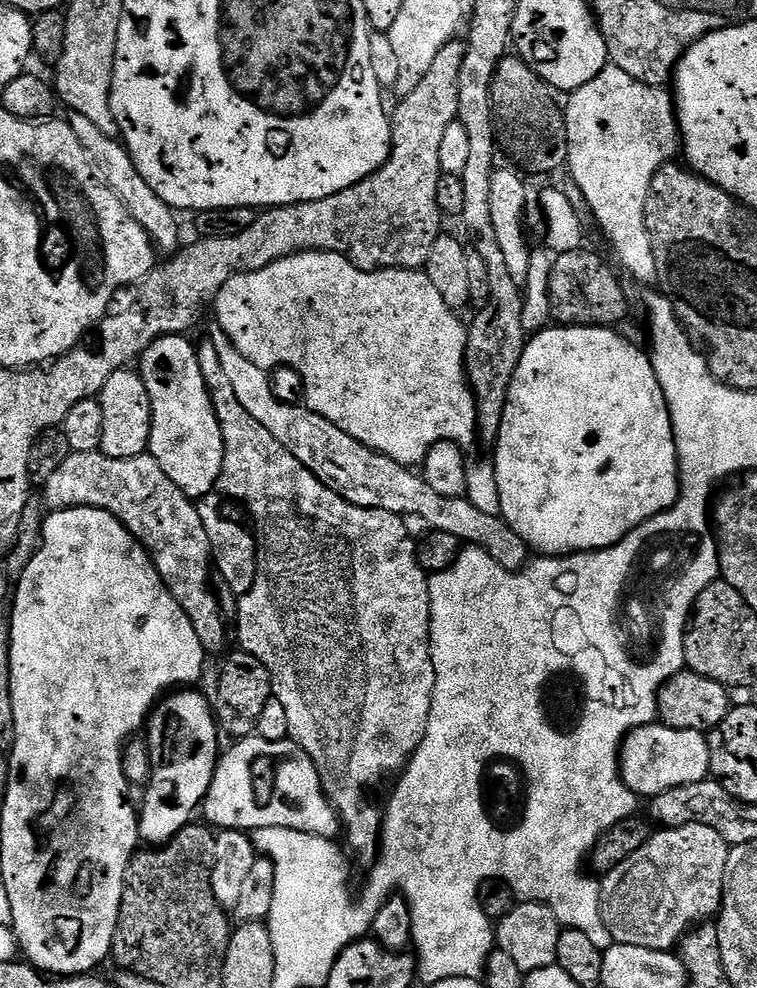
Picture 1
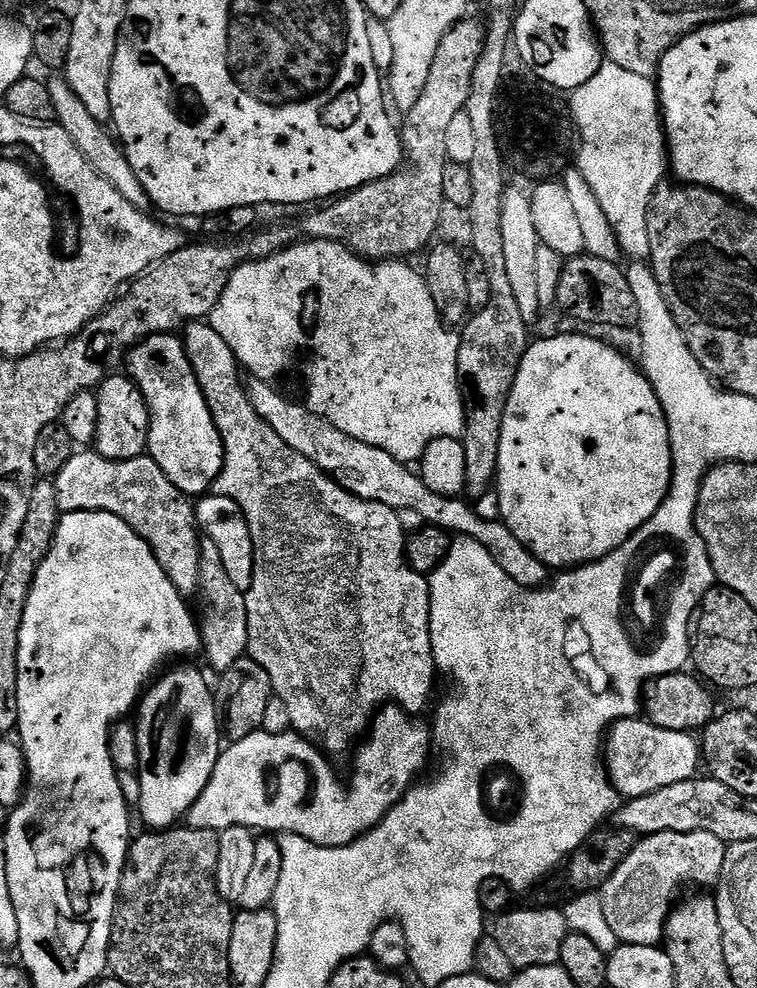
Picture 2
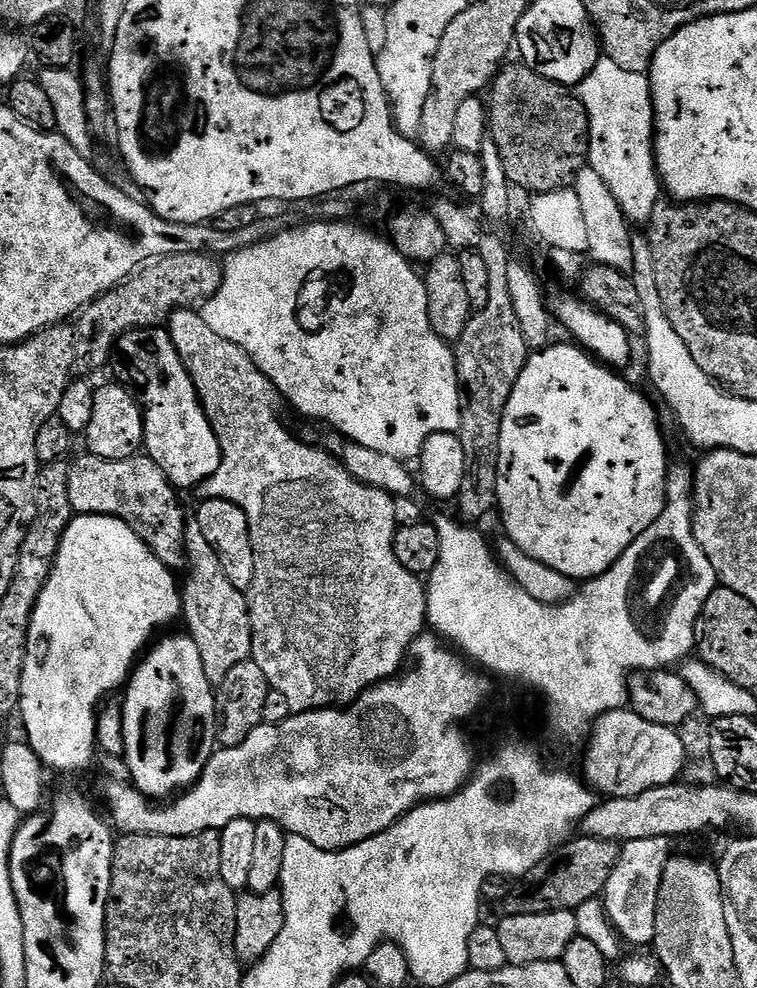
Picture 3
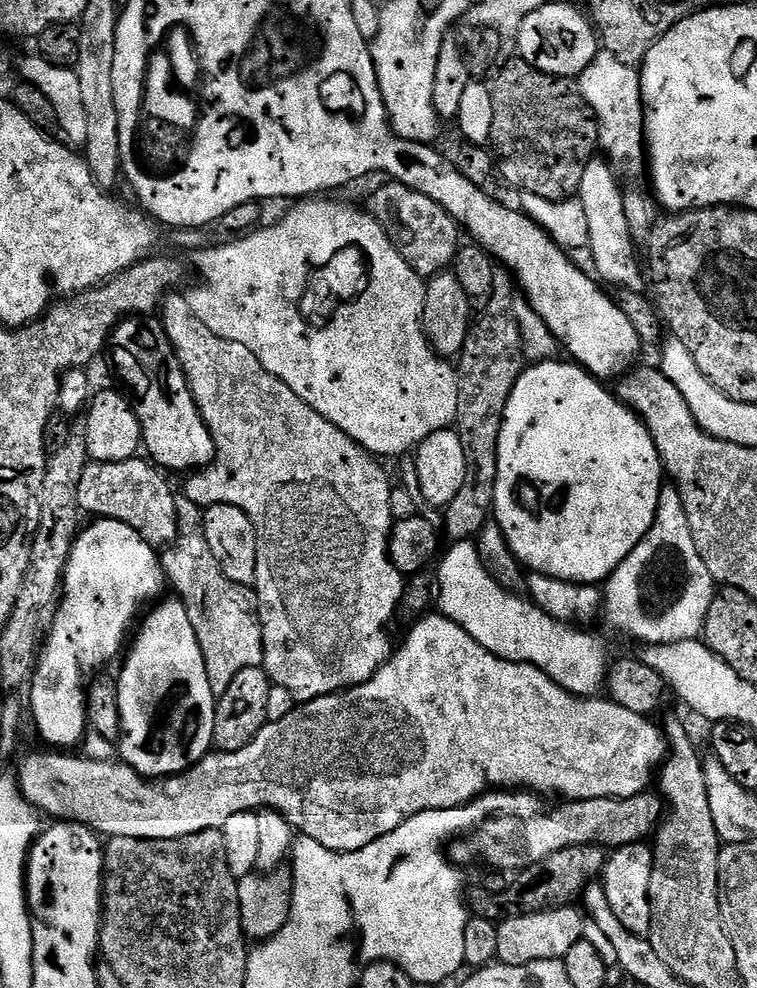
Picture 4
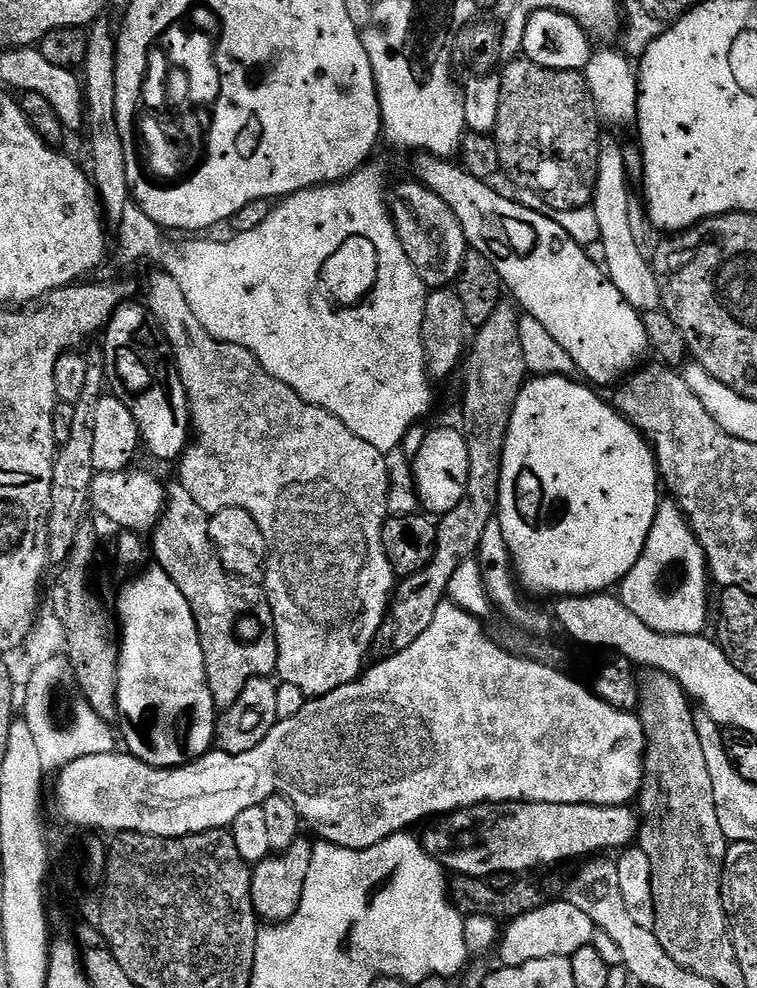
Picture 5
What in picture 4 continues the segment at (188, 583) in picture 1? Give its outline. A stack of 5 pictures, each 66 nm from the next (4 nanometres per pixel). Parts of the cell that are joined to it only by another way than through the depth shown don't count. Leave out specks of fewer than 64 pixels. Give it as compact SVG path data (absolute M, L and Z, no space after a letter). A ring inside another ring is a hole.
M133 458L126 462L106 462L105 464L89 462L86 470L82 470L82 482L78 482L78 506L81 513L89 512L92 518L126 522L126 526L142 534L142 538L151 548L164 550L176 541L180 530L180 520L176 517L178 496L177 493L172 493L171 486L164 481L165 473L157 465L147 459L144 459L145 461L140 459Z

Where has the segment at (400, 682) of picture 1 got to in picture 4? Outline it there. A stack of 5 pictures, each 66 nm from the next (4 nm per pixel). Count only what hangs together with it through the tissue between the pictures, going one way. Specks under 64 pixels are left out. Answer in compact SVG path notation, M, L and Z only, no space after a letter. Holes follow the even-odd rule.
M169 294L164 297L162 307L158 312L158 319L163 324L166 330L166 338L170 338L172 343L172 349L176 351L176 357L180 363L180 368L184 372L186 382L190 386L192 391L192 397L196 403L196 408L200 412L201 418L204 420L204 424L210 430L212 435L212 441L216 447L216 456L212 459L212 462L206 465L205 468L193 471L191 475L187 477L188 481L184 484L184 492L182 492L183 499L194 502L200 509L209 508L210 506L218 506L219 504L229 504L230 506L238 506L238 510L242 510L250 518L250 522L254 522L254 530L256 531L256 537L259 538L258 542L258 562L256 563L256 582L254 585L254 595L258 605L258 611L260 613L260 625L262 626L262 638L264 639L264 663L262 665L265 672L268 674L268 679L273 684L282 686L282 690L290 690L290 694L300 704L310 702L314 698L319 696L329 696L335 692L342 692L346 688L353 688L359 684L365 684L369 678L371 678L375 672L383 666L383 664L392 656L394 651L394 643L388 637L388 623L396 616L396 611L401 611L406 595L406 578L404 575L392 565L392 559L388 556L388 540L389 534L392 530L392 526L395 524L393 518L393 510L390 507L390 498L392 497L393 485L390 482L387 474L380 466L381 461L377 457L373 456L371 452L368 452L358 442L351 440L347 434L342 430L338 430L338 426L334 426L334 422L330 422L326 418L322 418L322 414L318 414L316 410L310 406L306 406L306 402L302 402L302 398L298 398L298 394L294 394L294 390L290 390L290 386L286 386L286 382L282 382L278 378L274 378L274 374L270 374L262 366L262 362L258 362L258 358L254 358L254 354L250 354L250 350L246 350L246 346L240 345L239 342L230 342L226 338L218 338L218 334L214 334L214 330L210 330L210 326L206 326L202 322L202 318L198 318L190 310L188 305L187 295L181 294Z

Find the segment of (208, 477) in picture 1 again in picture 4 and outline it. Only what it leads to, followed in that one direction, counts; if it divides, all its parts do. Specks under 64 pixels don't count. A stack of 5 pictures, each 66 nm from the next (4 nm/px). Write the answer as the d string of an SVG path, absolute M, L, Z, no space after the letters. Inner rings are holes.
M159 319L121 320L112 332L111 352L112 364L136 411L142 448L145 453L149 452L151 463L169 473L187 473L210 464L216 456L212 435L196 408L176 351L172 349L170 338L166 338L166 330Z

